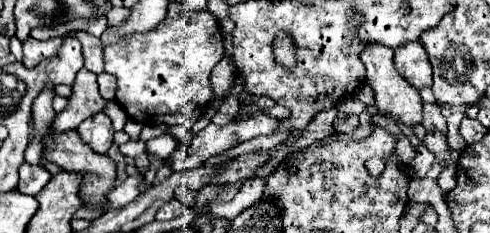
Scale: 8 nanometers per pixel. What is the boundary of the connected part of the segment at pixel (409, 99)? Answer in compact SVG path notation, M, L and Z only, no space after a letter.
M367 42L365 44L365 50L359 54L361 62L365 64L365 80L367 84L375 90L375 102L377 102L377 110L379 112L391 112L395 116L399 116L409 128L413 128L415 122L421 122L421 106L423 106L423 100L419 96L419 90L415 86L411 86L403 74L399 74L399 70L395 68L393 64L393 50L385 44L379 44L379 42Z

